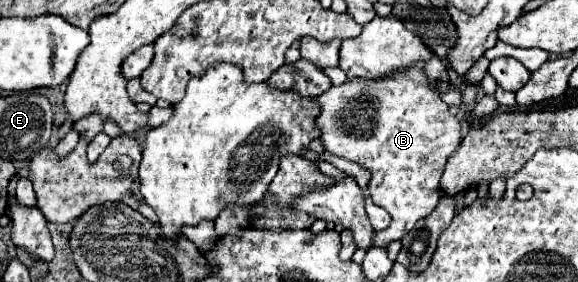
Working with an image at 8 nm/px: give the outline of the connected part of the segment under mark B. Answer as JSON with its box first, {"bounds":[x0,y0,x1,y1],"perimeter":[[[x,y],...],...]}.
{"bounds":[313,62,461,246],"perimeter":[[[413,62],[409,68],[393,72],[393,76],[381,76],[381,80],[353,78],[341,86],[331,86],[321,96],[313,98],[321,106],[321,114],[315,118],[315,126],[321,132],[321,142],[327,152],[357,162],[369,170],[371,180],[367,190],[373,202],[385,208],[393,222],[387,230],[381,230],[373,238],[373,246],[385,246],[393,240],[401,240],[417,220],[431,214],[441,198],[441,174],[447,158],[461,146],[459,120],[449,114],[449,106],[439,98],[439,92],[431,90],[429,78],[423,70],[425,62]]]}

